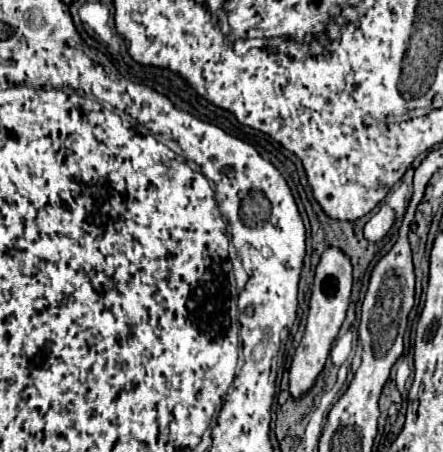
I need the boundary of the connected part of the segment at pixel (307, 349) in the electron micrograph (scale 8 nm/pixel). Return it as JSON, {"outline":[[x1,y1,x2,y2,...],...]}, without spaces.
{"outline":[[327,248,321,254,319,266,315,270,315,282,313,282,313,294,309,300,309,316,307,316,307,328,303,334,303,340,295,352,293,364,291,364,291,372,289,372,289,384,291,384,291,396,299,398,301,394,305,394,315,378,319,376,319,372,325,366,325,360,329,356,331,344,337,338,337,332,345,320,345,310,349,306,349,296,351,296,351,260,349,256,339,250,339,248]]}

